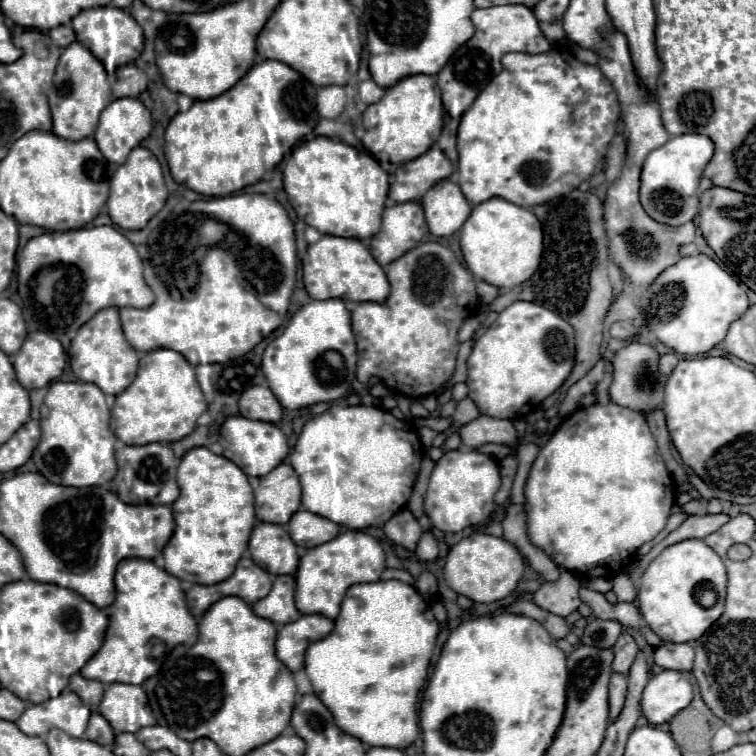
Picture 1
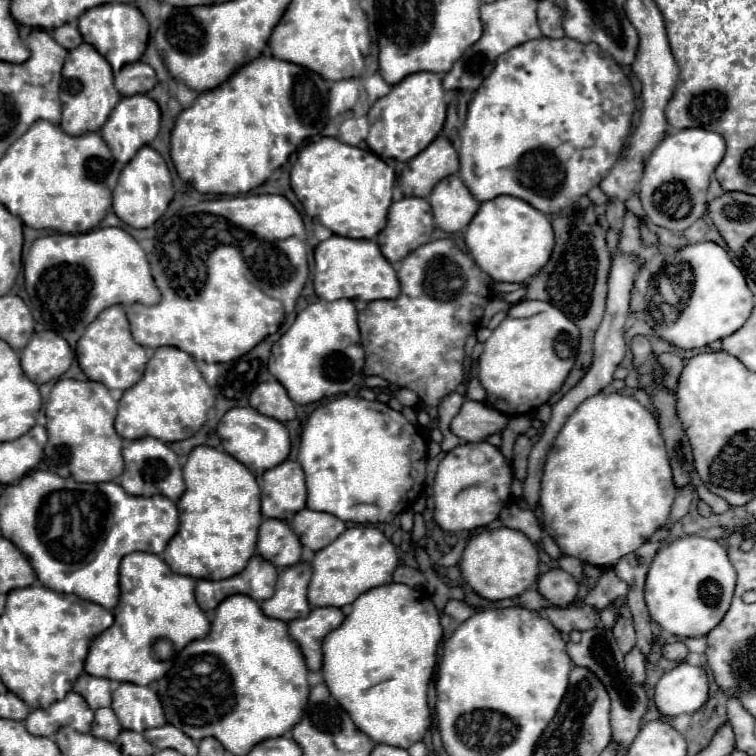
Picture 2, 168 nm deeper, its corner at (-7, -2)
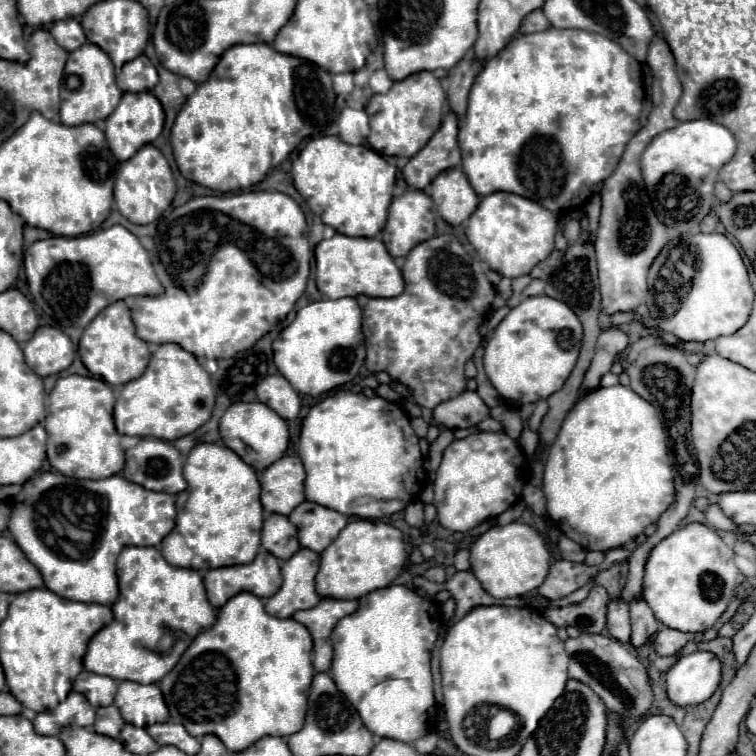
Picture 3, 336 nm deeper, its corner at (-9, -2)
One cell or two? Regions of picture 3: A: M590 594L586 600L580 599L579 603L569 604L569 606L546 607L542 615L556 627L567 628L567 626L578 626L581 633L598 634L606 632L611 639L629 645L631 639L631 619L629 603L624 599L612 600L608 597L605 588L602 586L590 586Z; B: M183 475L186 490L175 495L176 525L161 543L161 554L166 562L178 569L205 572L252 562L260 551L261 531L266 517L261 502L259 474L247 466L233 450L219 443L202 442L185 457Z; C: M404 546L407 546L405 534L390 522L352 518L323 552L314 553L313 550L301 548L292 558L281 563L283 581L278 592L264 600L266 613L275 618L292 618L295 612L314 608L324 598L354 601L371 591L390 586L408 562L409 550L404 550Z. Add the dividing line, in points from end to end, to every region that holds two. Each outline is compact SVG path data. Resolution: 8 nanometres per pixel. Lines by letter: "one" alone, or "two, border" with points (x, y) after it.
A: two, border (611, 599), (607, 603), (606, 608), (606, 631)
B: one
C: two, border (320, 553), (318, 569), (314, 576), (314, 589), (321, 598)

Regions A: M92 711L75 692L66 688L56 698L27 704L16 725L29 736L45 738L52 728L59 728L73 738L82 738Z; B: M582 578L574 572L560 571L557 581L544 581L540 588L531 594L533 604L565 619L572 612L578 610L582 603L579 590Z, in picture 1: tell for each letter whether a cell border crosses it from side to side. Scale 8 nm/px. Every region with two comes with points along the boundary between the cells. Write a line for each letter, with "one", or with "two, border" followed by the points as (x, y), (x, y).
A: one
B: one

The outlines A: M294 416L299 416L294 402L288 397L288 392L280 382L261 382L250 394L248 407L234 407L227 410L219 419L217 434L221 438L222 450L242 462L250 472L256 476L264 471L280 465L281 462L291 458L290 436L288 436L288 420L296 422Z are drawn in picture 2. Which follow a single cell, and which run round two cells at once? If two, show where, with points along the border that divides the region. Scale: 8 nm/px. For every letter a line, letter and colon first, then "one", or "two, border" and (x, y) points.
A: two, border (248, 405), (269, 417), (274, 417), (287, 424)

